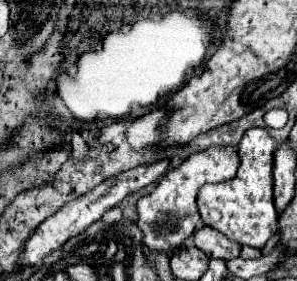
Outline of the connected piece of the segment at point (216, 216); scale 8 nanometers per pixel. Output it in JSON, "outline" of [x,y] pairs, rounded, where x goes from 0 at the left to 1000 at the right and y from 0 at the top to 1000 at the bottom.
{"outline":[[[838,459],[805,509],[811,594],[771,644],[684,658],[663,701],[663,737],[690,801],[737,815],[771,851],[879,886],[933,829],[933,744],[919,722],[919,544],[933,509],[912,495],[899,459]]]}

